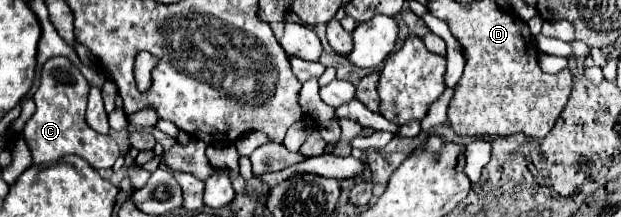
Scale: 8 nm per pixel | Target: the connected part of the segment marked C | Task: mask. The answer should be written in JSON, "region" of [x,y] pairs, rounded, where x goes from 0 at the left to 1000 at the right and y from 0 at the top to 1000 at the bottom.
{"region":[[[82,263],[69,318],[66,318],[66,392],[56,456],[56,521],[37,585],[37,641],[43,650],[53,724],[53,760],[72,760],[95,742],[105,714],[127,714],[137,733],[150,779],[172,779],[182,770],[182,751],[192,724],[188,659],[172,631],[153,613],[140,558],[137,558],[137,493],[140,493],[140,438],[147,392],[130,346],[130,327],[108,272],[108,263]]]}

